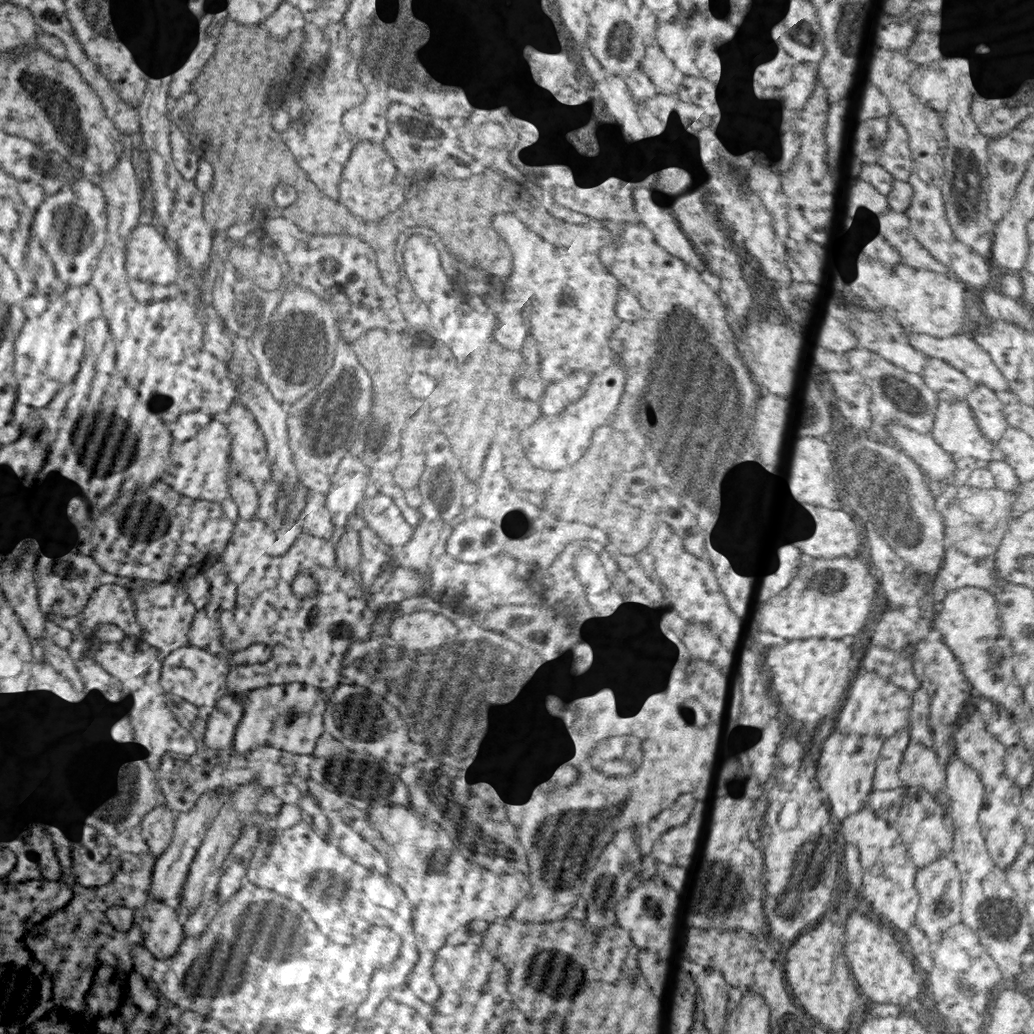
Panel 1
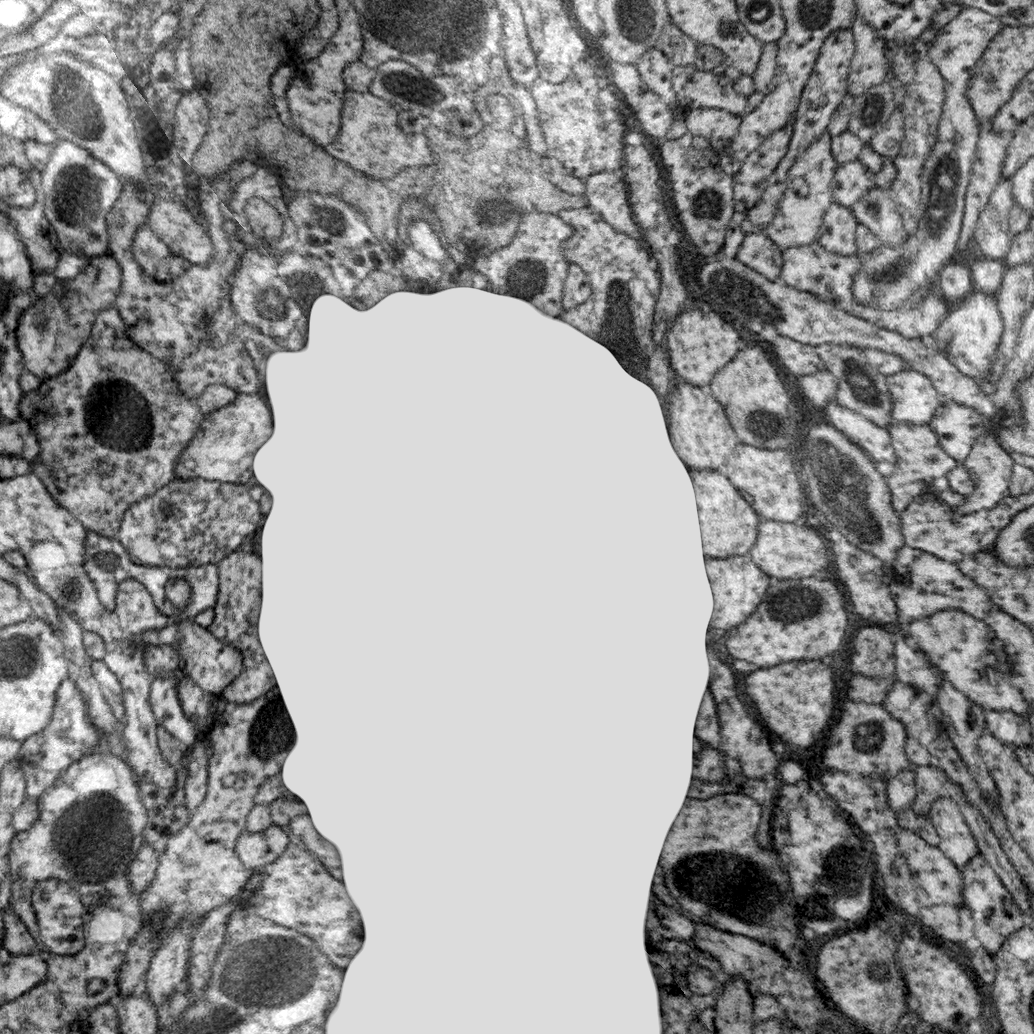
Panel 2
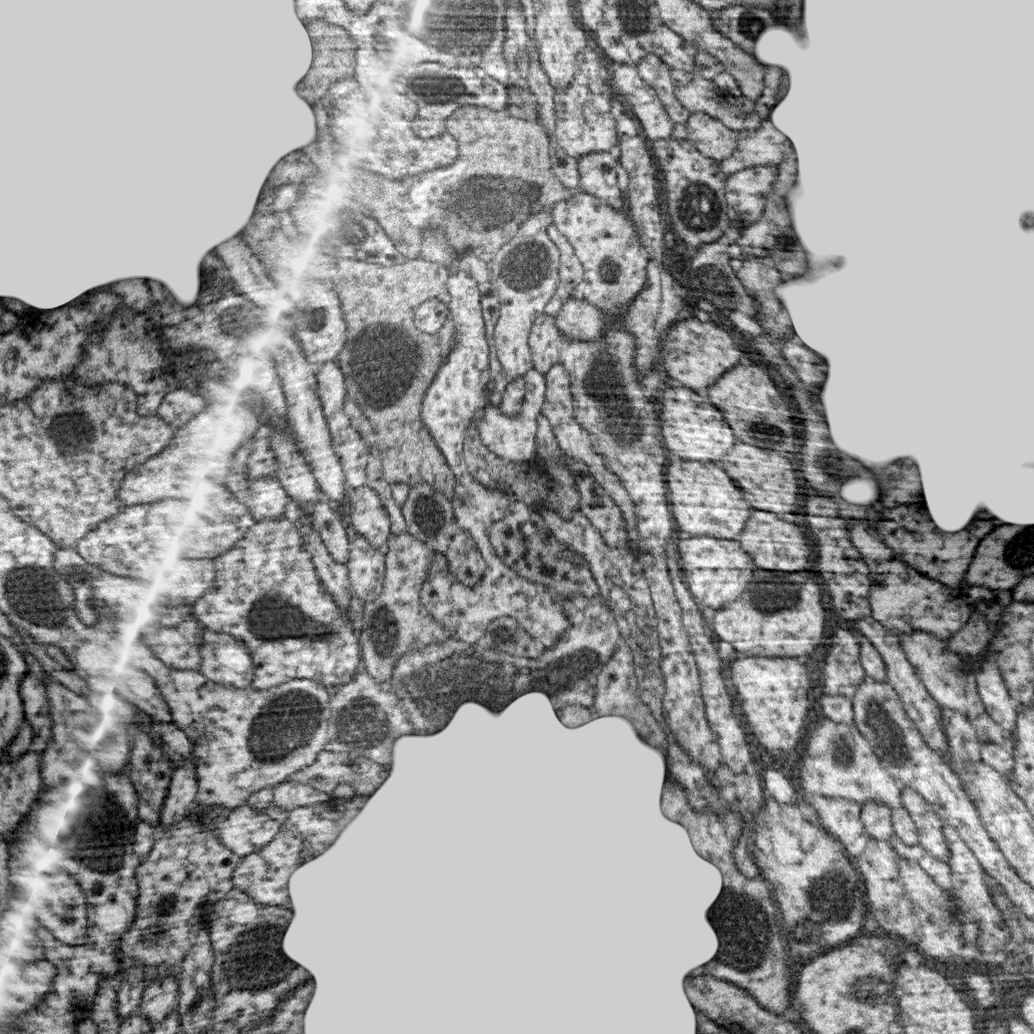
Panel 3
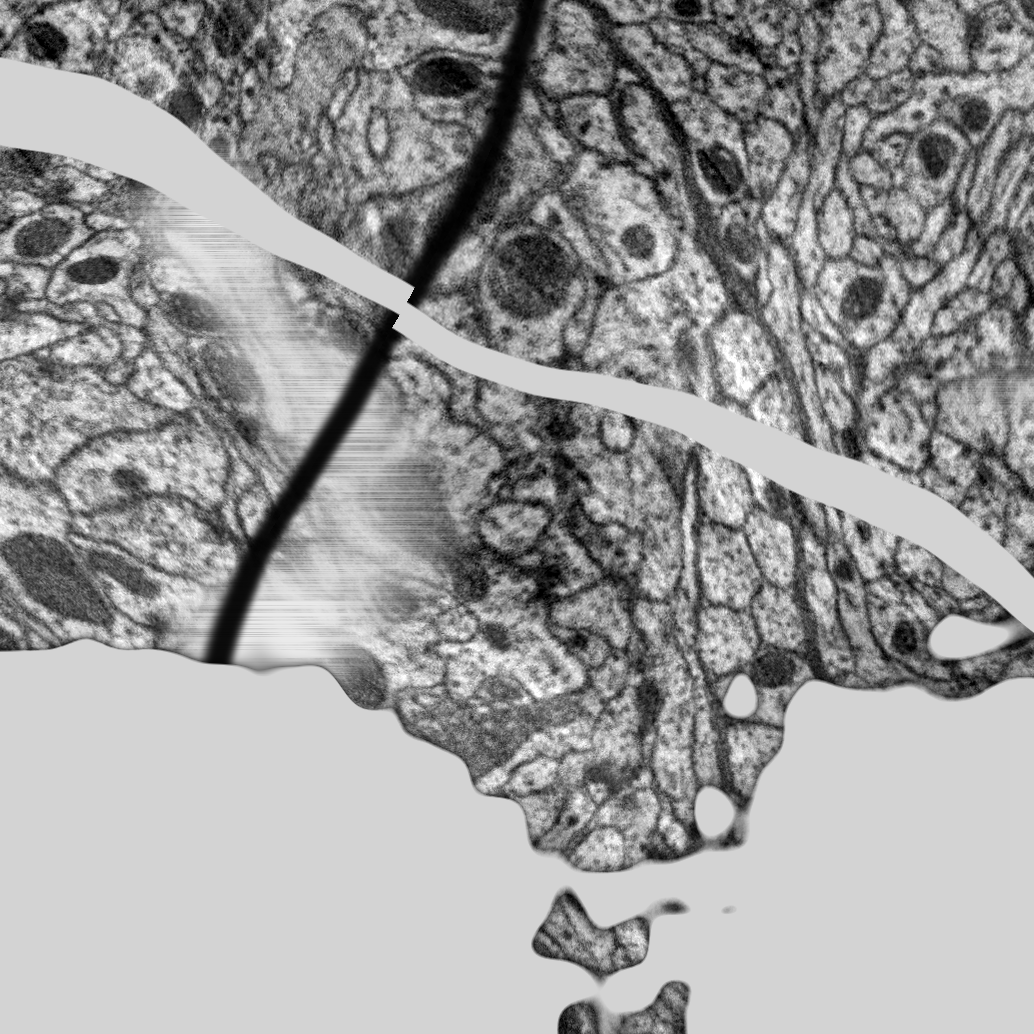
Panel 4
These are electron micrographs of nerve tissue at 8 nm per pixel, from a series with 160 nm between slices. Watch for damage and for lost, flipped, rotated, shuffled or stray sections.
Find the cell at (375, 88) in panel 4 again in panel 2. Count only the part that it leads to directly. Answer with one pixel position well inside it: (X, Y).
(375, 145)

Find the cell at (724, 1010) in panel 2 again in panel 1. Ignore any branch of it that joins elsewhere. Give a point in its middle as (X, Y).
(714, 987)

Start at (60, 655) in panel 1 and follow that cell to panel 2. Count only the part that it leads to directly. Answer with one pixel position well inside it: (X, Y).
(111, 688)

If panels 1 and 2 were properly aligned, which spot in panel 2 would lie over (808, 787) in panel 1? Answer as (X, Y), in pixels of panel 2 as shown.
(826, 794)

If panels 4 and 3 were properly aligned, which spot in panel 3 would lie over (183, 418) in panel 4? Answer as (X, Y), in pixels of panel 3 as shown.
(196, 428)

